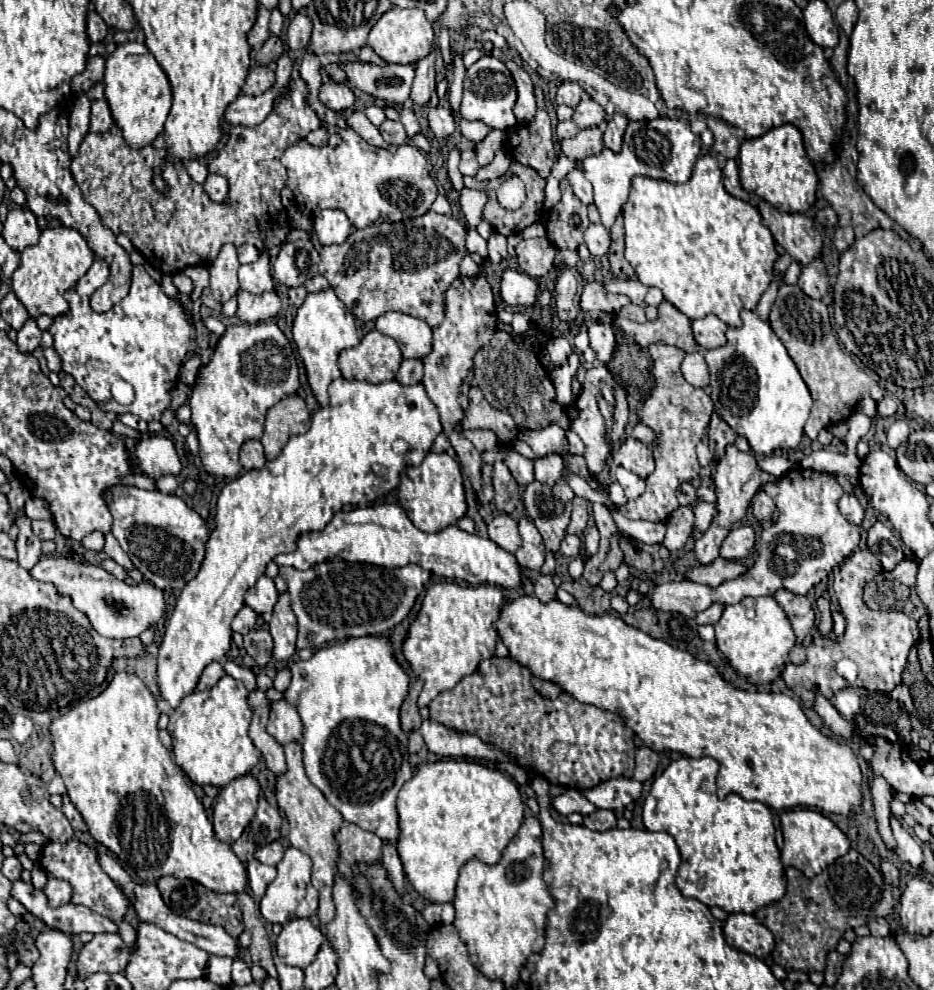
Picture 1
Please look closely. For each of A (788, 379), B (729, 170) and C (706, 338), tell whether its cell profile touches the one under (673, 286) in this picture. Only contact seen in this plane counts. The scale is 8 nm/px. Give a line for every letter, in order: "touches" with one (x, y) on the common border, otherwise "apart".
A: touches (741, 318)
B: touches (729, 192)
C: touches (715, 315)

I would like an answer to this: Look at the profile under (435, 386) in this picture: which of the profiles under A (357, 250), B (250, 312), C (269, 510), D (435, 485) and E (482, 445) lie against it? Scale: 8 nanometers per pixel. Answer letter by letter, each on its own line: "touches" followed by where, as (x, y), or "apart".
A: touches (444, 301)
B: apart
C: touches (433, 404)
D: touches (459, 466)
E: touches (470, 442)

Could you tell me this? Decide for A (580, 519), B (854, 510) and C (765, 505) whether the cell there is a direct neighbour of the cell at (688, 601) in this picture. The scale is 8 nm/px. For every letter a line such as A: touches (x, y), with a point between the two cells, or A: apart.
A: apart
B: touches (843, 514)
C: touches (773, 501)

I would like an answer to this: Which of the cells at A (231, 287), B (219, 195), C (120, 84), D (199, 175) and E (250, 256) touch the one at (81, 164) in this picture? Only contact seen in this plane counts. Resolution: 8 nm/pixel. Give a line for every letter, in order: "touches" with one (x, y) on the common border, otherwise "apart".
A: touches (220, 249)
B: touches (228, 189)
C: touches (126, 141)
D: touches (192, 178)
E: touches (251, 244)

